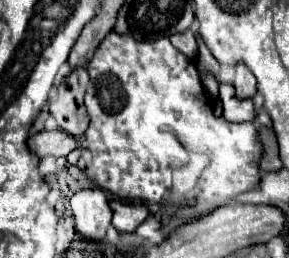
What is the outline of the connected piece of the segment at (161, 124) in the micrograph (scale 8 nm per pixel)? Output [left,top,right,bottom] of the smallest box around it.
[85,32,261,236]

